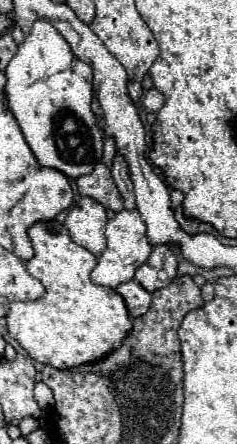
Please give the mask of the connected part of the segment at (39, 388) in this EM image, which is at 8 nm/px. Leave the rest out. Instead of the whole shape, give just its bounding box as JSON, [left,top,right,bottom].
[35,381,53,407]

